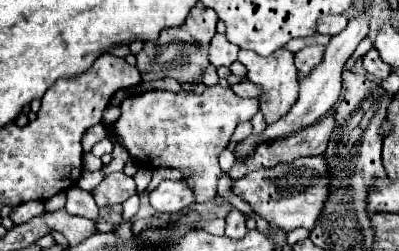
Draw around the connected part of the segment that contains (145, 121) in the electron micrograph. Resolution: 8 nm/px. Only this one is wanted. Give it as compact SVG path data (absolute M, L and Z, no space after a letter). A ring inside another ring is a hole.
M211 86L201 96L193 94L175 94L175 92L143 92L129 96L121 102L121 116L113 124L115 138L123 144L123 148L129 152L133 160L141 168L157 170L157 168L175 168L183 176L189 172L189 186L195 192L195 202L207 204L217 196L217 182L221 178L221 168L217 164L219 154L229 144L231 134L235 132L239 122L251 120L259 112L259 100L257 98L241 98L231 88L223 86Z

